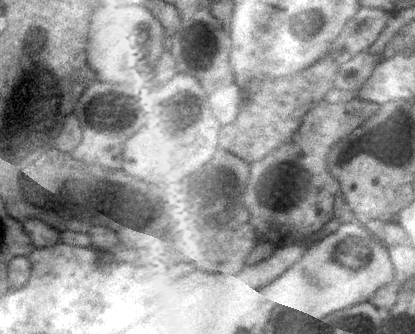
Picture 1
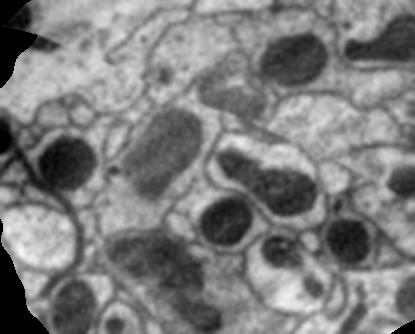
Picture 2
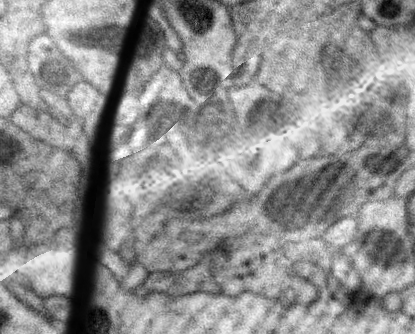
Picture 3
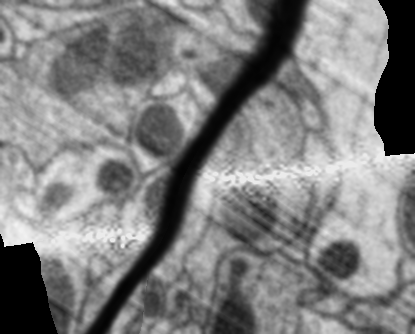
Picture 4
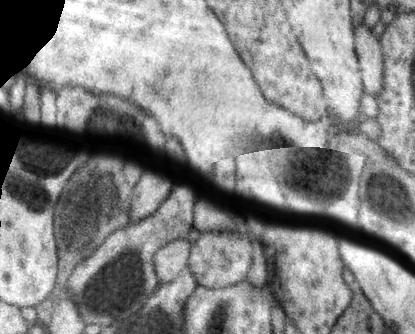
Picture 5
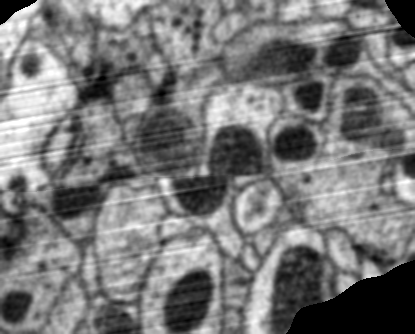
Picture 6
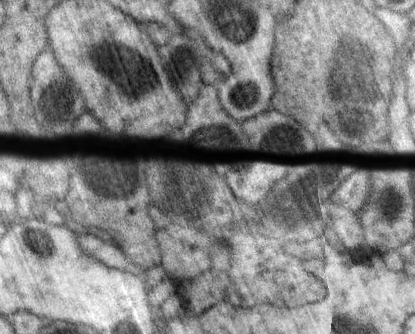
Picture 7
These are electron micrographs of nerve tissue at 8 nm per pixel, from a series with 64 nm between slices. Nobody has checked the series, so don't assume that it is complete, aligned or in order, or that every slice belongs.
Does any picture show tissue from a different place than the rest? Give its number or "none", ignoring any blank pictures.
5

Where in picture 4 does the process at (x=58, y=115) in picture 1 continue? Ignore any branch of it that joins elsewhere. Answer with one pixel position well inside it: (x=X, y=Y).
(x=78, y=90)

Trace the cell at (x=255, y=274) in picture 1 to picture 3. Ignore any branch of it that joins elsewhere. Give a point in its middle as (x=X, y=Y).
(x=130, y=275)

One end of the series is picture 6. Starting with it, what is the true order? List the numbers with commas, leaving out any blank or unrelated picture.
6, 7, 3, 4, 2, 1

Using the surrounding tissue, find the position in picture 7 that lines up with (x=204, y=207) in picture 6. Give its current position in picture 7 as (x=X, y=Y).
(x=203, y=137)

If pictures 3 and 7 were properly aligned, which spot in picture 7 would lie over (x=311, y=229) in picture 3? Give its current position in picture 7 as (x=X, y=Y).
(x=317, y=228)

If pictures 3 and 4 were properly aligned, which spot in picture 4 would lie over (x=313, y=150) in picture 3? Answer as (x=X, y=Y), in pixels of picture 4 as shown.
(x=190, y=98)

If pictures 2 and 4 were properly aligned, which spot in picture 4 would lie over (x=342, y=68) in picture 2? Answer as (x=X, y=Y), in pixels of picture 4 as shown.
(x=224, y=248)

